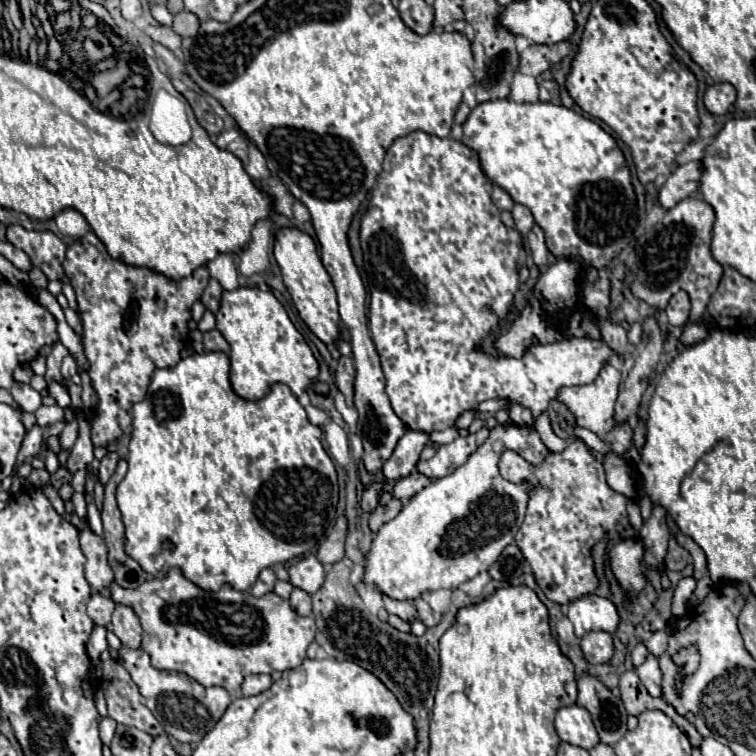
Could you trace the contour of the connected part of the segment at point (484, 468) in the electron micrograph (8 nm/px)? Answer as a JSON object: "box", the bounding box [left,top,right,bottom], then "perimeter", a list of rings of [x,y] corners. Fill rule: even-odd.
{"box":[364,424,550,600],"perimeter":[[[498,424],[490,430],[490,436],[486,442],[468,458],[466,464],[456,468],[446,478],[432,480],[422,492],[418,492],[414,498],[406,502],[406,506],[400,510],[400,514],[386,522],[380,532],[376,532],[376,538],[370,546],[370,552],[366,556],[366,574],[364,582],[376,584],[380,592],[388,594],[396,600],[414,600],[422,596],[426,590],[440,590],[448,588],[454,590],[462,582],[474,578],[480,572],[486,572],[502,554],[502,550],[514,542],[514,536],[520,528],[518,512],[526,512],[530,486],[528,482],[508,482],[498,472],[498,458],[504,450],[514,450],[522,458],[526,458],[530,464],[538,466],[544,462],[544,458],[550,454],[550,450],[540,440],[538,432],[532,426],[516,426],[516,424]],[[500,440],[500,452],[494,450],[494,444]]]}

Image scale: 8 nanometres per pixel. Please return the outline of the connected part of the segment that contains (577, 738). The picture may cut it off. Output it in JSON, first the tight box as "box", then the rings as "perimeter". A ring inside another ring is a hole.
{"box":[556,704,600,750],"perimeter":[[[572,704],[572,706],[558,710],[556,732],[558,732],[560,740],[574,744],[574,746],[580,746],[584,750],[590,750],[600,742],[588,710],[580,708],[578,704]]]}

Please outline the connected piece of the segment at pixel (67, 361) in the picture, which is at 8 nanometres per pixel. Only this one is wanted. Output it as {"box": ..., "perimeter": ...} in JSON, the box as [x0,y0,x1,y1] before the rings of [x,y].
{"box":[62,356,78,388],"perimeter":[[[66,356],[66,358],[62,360],[62,386],[64,386],[64,388],[68,388],[70,380],[72,380],[72,376],[74,376],[76,372],[78,372],[78,368],[76,368],[74,358],[72,358],[72,356]]]}

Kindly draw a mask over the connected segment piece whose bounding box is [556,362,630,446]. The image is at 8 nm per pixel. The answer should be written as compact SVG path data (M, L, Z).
M606 362L604 368L600 370L598 378L592 384L560 388L556 398L568 406L568 410L574 414L578 426L592 430L608 446L616 446L622 438L626 438L630 434L630 426L628 424L618 426L614 422L614 404L616 404L616 398L618 398L618 386L620 386L620 372L612 364Z

